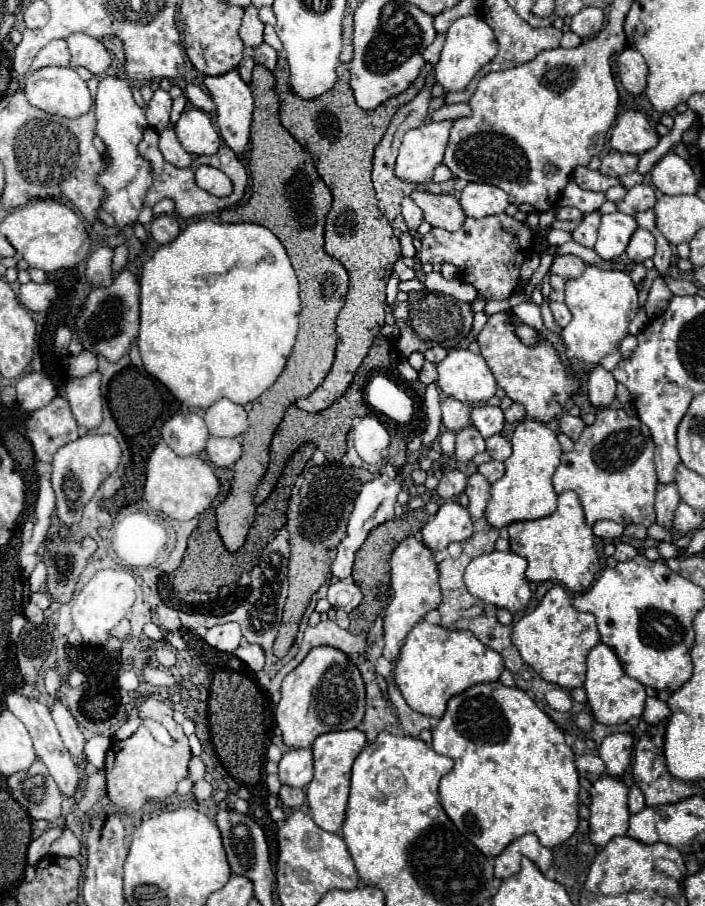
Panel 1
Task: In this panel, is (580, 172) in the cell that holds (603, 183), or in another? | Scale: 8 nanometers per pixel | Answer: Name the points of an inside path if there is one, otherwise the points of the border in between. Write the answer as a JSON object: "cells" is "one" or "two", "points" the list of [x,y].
{"cells":"one","points":[[604,181]]}

